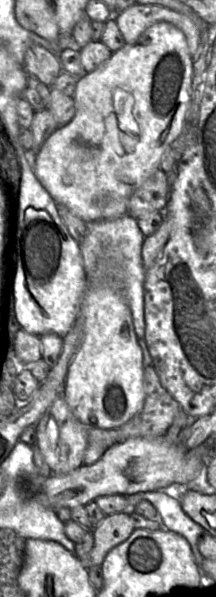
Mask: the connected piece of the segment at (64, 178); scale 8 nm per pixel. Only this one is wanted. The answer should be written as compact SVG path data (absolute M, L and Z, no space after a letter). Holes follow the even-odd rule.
M158 22L150 26L138 38L136 43L124 44L119 50L112 53L107 62L105 62L97 70L92 73L84 74L82 77L77 79L73 95L75 106L75 115L73 119L65 127L57 128L56 131L35 153L33 159L33 170L36 177L59 207L68 209L87 224L104 220L113 220L128 214L129 201L132 194L154 171L160 169L159 166L164 153L172 146L174 141L184 130L184 121L191 104L193 62L194 59L189 53L184 33L171 23ZM117 97L121 97L127 101L124 111L121 114L116 114L116 107L114 109L113 106ZM106 99L108 99L108 109L101 110L101 104L105 103Z

